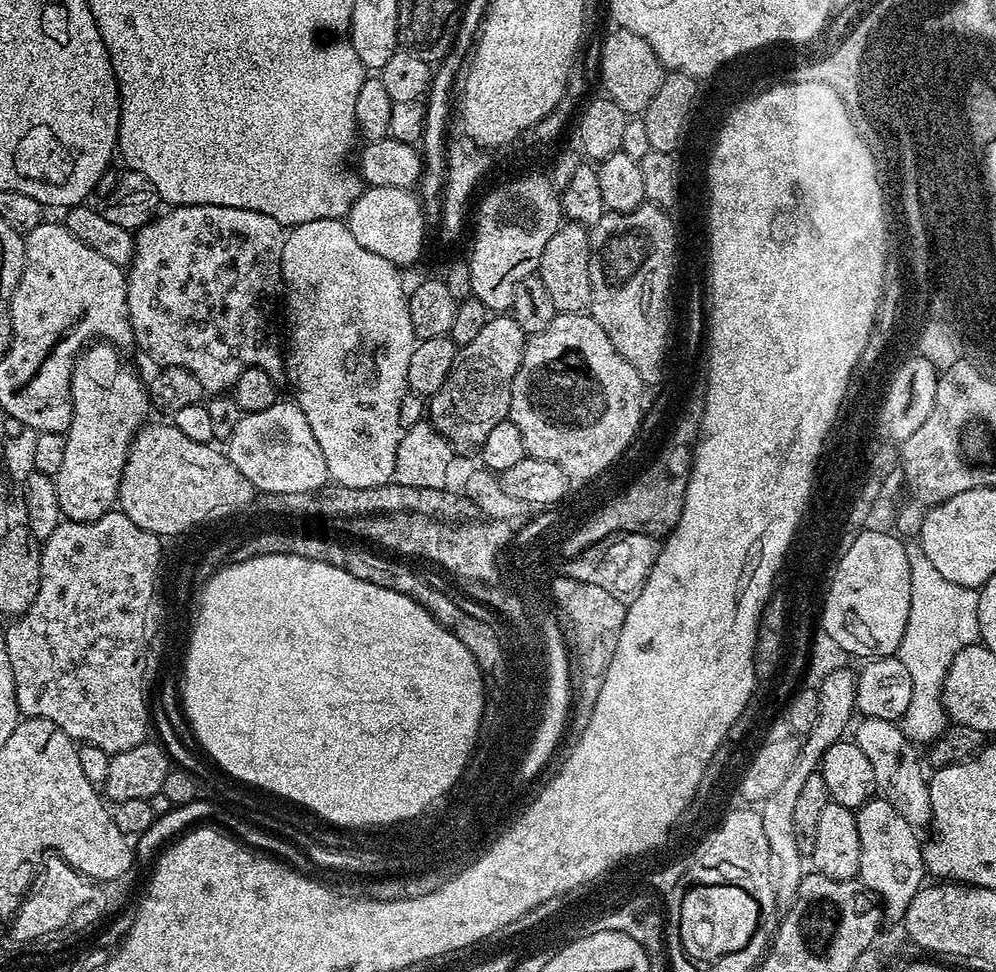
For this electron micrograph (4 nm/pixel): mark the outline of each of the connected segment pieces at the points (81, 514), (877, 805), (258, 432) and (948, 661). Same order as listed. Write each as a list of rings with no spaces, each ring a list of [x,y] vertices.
[[[96,342],[85,347],[72,367],[72,421],[64,438],[66,455],[54,478],[58,506],[69,520],[96,520],[113,511],[132,437],[146,423],[149,389],[120,356],[115,344]]]
[[[883,798],[868,800],[861,808],[855,809],[855,813],[858,842],[862,842],[862,862],[858,879],[873,897],[882,901],[883,911],[887,915],[889,912],[896,922],[903,921],[910,902],[926,884],[922,840],[916,837],[917,829]]]
[[[277,402],[267,410],[246,412],[234,426],[234,434],[226,442],[226,455],[242,474],[252,483],[257,493],[301,493],[318,490],[329,483],[326,458],[306,414],[294,402]]]
[[[905,543],[904,549],[906,550],[906,558],[910,562],[910,618],[906,618],[906,634],[902,634],[898,655],[902,666],[906,666],[906,671],[910,673],[910,706],[906,706],[902,729],[911,741],[924,746],[939,739],[949,723],[950,717],[944,711],[940,690],[944,686],[946,674],[957,654],[966,646],[979,641],[978,598],[980,593],[974,588],[958,586],[958,582],[949,582],[936,569],[934,562],[930,562],[930,558],[926,558],[926,550],[922,550],[919,543]]]

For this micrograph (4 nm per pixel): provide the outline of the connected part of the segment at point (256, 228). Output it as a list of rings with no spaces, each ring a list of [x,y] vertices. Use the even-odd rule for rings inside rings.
[[[182,204],[157,215],[149,224],[135,233],[136,249],[132,255],[132,263],[127,265],[128,277],[128,313],[135,347],[141,348],[156,366],[169,368],[178,366],[190,370],[204,387],[205,393],[224,394],[238,382],[238,378],[247,368],[261,368],[277,378],[286,372],[286,352],[282,347],[282,332],[276,329],[276,311],[282,308],[282,250],[284,249],[285,225],[274,222],[266,214],[258,214],[254,210],[238,210],[234,206],[210,206],[209,204]]]

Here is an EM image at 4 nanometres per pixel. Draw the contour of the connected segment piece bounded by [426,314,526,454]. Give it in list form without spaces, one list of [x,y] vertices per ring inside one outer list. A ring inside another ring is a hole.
[[[496,314],[482,326],[474,342],[456,353],[452,373],[426,404],[430,423],[457,453],[479,450],[498,422],[509,419],[512,383],[524,357],[526,333],[511,314]],[[432,415],[432,416],[431,416]]]

